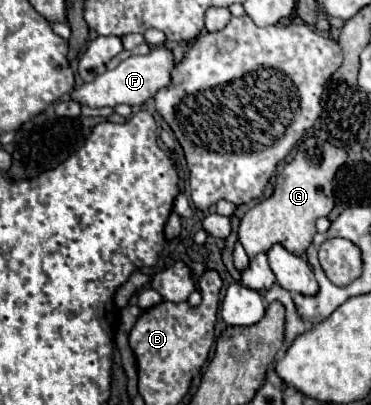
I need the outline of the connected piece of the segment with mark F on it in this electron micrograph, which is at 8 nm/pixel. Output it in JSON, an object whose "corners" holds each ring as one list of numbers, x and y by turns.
{"corners":[[153,46,145,56,129,56,123,60,115,70,107,70,93,82,87,82,73,90,71,98,79,104,87,106,115,106,115,104,129,104,141,106,149,98,153,98,161,88,167,88,171,82,171,70,175,68,173,52,167,46]]}

